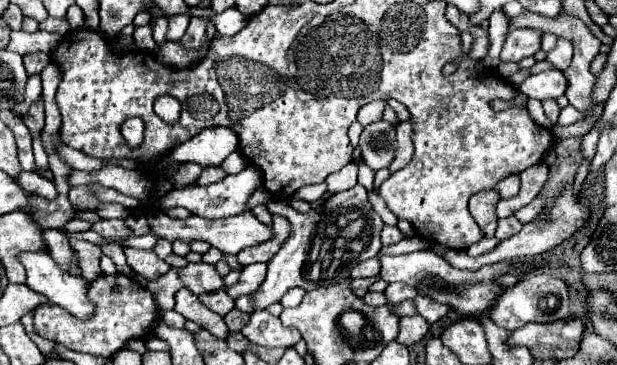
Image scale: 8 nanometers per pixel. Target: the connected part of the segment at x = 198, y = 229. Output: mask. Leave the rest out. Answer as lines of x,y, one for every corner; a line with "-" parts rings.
155,211
155,213
149,213
147,221
151,225
151,231
157,237
163,237
167,241
173,241
177,237
181,237
185,241
199,239
199,241
207,241
211,247
217,247
223,253
231,253
231,255
237,255
241,249
251,247
251,245
259,245
259,243
263,243
271,237
271,227
257,221
251,211
233,215
233,217
225,217
225,219
205,219
205,217
199,217
199,215
191,215
189,219
171,219
165,213

